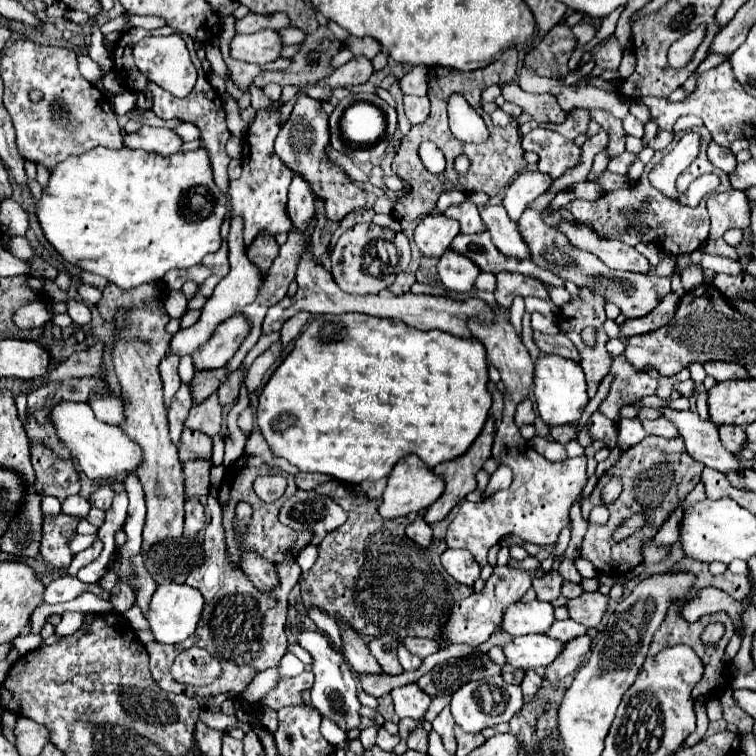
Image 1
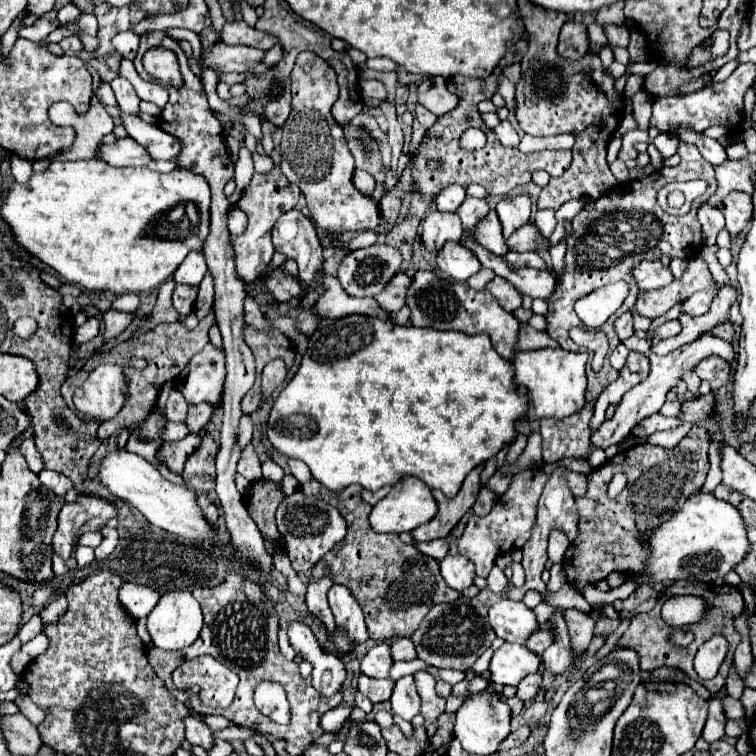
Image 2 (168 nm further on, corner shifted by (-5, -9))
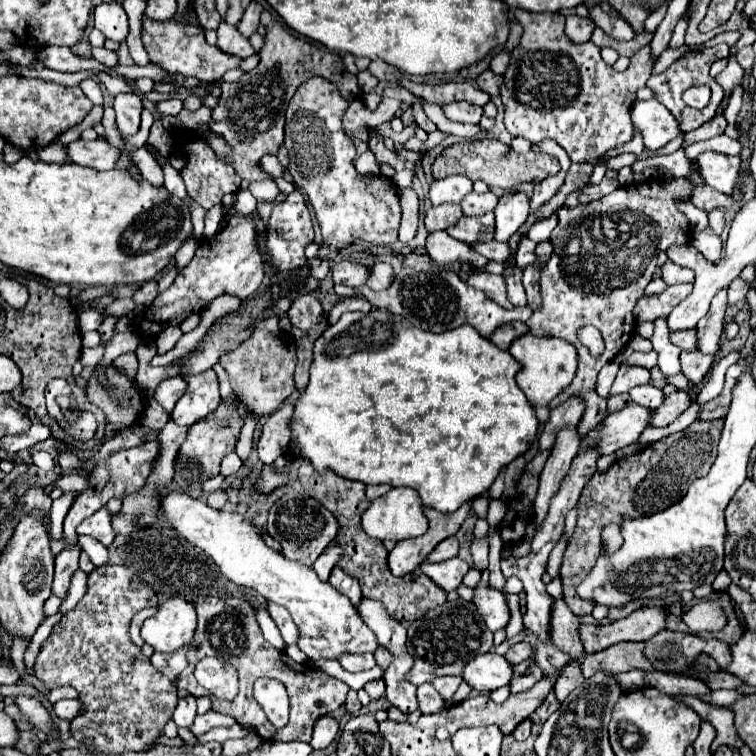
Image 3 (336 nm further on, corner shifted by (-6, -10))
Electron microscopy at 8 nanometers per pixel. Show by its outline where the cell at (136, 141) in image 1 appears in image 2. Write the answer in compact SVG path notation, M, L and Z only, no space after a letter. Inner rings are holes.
M133 138L115 140L113 144L101 146L101 160L105 160L109 166L147 166L149 154L143 146L139 146Z

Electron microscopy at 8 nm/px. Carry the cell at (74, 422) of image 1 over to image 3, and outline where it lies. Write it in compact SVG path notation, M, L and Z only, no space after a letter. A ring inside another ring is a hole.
M168 491L164 497L160 495L160 513L172 529L210 555L224 577L254 589L268 601L286 607L300 629L298 647L308 655L308 659L340 659L344 653L362 655L376 651L376 635L364 625L354 605L342 593L334 591L330 583L322 583L312 567L290 563L280 553L270 549L260 537L258 529L242 515L212 511L212 507L208 507L204 501L182 491Z

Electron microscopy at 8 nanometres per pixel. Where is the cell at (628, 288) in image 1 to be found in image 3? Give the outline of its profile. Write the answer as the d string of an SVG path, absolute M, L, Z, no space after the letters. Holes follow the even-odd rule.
M490 241L490 243L476 243L474 249L484 255L490 261L500 261L504 263L510 257L510 245L508 243L498 243L498 241Z

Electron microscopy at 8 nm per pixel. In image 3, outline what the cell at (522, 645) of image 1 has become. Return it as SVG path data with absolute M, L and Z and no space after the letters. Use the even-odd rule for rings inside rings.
M494 651L486 655L478 655L478 659L472 659L466 663L464 681L472 685L472 689L478 691L494 691L498 687L504 687L512 679L512 665L506 661L504 655L498 655Z

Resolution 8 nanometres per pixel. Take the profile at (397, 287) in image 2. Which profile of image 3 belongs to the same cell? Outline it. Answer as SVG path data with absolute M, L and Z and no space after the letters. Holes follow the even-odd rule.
M374 263L372 273L370 273L370 283L366 283L366 285L374 291L384 291L386 287L392 285L392 281L394 281L392 267L388 263Z

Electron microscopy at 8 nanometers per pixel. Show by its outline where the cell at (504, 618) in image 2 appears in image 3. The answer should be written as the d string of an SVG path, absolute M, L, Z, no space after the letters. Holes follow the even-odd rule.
M489 570L482 571L482 581L476 587L476 597L474 603L480 611L480 615L484 617L486 627L496 633L500 629L506 629L508 621L510 621L510 609L502 597L502 593L494 591L488 587Z

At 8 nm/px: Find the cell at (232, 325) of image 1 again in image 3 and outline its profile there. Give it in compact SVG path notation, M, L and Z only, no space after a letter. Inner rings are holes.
M206 369L202 373L182 377L186 377L188 389L176 403L172 419L180 425L192 425L218 409L222 401L218 389L218 375L214 369Z

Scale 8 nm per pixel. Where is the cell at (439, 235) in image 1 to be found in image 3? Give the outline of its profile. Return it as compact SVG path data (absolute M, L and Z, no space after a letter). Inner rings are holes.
M444 203L442 207L430 207L430 209L426 211L424 225L426 225L428 233L444 231L444 229L448 229L448 227L454 227L454 223L458 223L460 217L462 217L460 205Z

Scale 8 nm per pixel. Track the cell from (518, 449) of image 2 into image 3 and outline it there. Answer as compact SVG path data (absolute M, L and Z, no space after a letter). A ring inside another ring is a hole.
M506 467L502 468L500 474L495 479L494 483L490 487L488 491L488 499L490 498L500 498L503 494L504 490L504 478L506 473Z

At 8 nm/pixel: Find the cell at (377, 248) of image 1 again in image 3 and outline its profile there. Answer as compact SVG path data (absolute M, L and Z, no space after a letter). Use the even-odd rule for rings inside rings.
M340 261L340 263L334 263L332 277L334 277L334 283L342 283L354 289L364 287L370 277L370 267L354 261Z

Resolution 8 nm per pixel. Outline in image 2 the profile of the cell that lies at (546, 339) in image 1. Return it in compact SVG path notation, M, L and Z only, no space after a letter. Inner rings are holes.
M521 324L521 330L519 330L519 340L517 340L517 350L537 350L537 348L545 348L545 346L559 346L553 338L549 338L547 332L541 332L541 330L535 330L533 326L523 326Z

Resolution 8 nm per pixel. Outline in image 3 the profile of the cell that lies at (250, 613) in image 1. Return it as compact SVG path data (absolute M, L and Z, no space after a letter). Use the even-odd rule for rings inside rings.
M198 597L194 607L198 613L198 629L194 635L194 643L190 643L190 647L184 647L168 657L164 653L154 653L150 657L150 661L176 687L184 687L184 689L188 687L186 683L190 679L194 679L194 675L192 675L194 665L202 657L218 657L218 659L230 663L240 673L240 693L234 697L234 701L222 701L210 696L214 711L234 717L240 725L254 729L262 739L308 743L312 739L314 721L326 713L336 711L346 701L346 693L348 693L346 683L326 675L320 669L312 669L312 667L308 667L308 675L306 675L302 663L292 661L286 653L280 653L262 637L260 625L256 621L256 609L246 599L240 599L240 605L232 605L222 597ZM258 677L274 677L286 685L288 695L290 695L290 723L284 729L276 729L266 719L266 715L258 707L258 703L254 701L252 685Z

